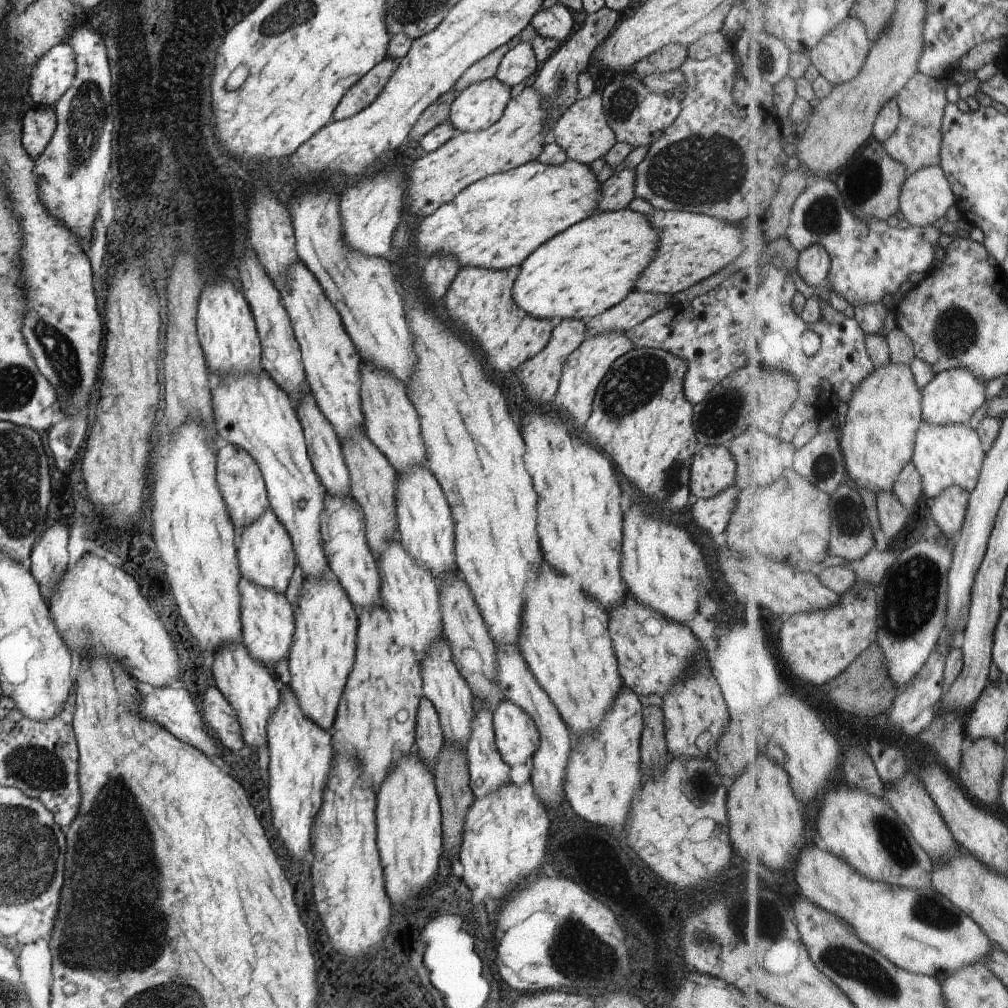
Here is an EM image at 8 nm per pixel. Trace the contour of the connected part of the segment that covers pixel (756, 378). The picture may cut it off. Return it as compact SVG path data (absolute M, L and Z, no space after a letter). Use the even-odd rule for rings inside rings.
M764 365L745 366L731 372L723 378L706 396L693 405L693 427L698 445L725 445L729 447L730 442L742 432L766 431L771 435L780 436L785 425L785 418L797 404L801 397L801 380L789 370Z

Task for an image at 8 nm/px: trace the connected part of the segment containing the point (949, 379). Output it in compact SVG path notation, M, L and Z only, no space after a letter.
M970 367L942 371L923 390L925 392L925 418L939 425L970 422L988 400L988 381Z

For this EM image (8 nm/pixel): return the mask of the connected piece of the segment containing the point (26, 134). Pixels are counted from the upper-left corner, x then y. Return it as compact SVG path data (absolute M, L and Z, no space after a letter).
M32 106L22 120L21 143L35 160L44 152L57 125L57 116L53 107Z

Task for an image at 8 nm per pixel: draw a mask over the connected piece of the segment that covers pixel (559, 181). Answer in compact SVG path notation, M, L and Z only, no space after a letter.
M538 159L527 162L526 164L517 166L516 168L504 171L502 173L496 173L488 175L487 177L477 180L474 184L465 188L453 201L443 204L436 212L433 212L427 217L419 218L416 220L418 224L418 230L416 230L416 257L419 257L424 252L435 255L436 253L450 253L457 258L459 265L465 267L466 264L472 264L472 266L486 267L490 270L502 270L510 267L520 267L522 262L526 260L539 246L542 246L544 242L550 240L553 236L564 232L567 228L570 228L573 224L583 221L592 216L595 209L599 206L599 200L601 199L600 183L597 181L596 175L592 172L589 165L580 164L572 159L566 159L559 165L547 165L540 162Z

